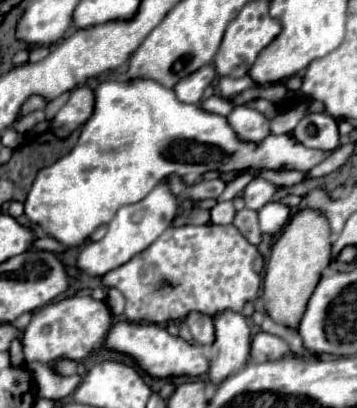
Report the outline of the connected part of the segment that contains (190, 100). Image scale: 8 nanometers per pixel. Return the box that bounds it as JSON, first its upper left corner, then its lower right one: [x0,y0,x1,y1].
[175,66,215,104]

